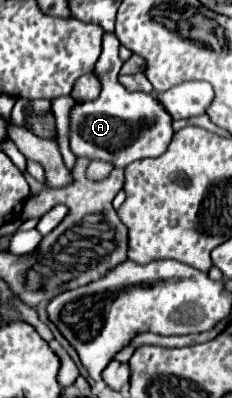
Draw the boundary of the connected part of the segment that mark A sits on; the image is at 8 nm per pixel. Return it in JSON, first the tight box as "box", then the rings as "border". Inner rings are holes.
{"box":[70,34,172,168],"border":[[[104,34],[102,54],[96,64],[96,76],[100,78],[102,92],[92,102],[74,104],[70,110],[70,150],[76,158],[110,162],[114,168],[126,168],[130,162],[140,158],[154,158],[166,152],[172,140],[172,118],[152,94],[128,92],[118,82],[122,60],[118,56],[118,38]]]}

